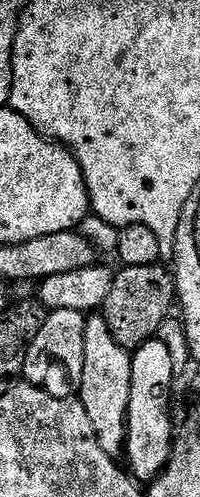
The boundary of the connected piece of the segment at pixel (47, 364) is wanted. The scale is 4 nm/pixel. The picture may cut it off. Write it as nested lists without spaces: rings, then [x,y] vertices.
[[[52,310],[47,315],[41,332],[37,332],[27,347],[22,377],[39,386],[49,396],[73,398],[78,395],[81,372],[85,368],[85,324],[87,318],[76,310]]]

